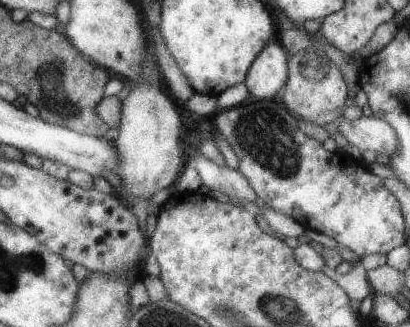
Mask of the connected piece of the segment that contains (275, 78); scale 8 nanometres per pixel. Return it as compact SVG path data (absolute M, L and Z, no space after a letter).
M272 37L250 63L244 87L250 100L272 100L288 77L287 53L277 37Z

